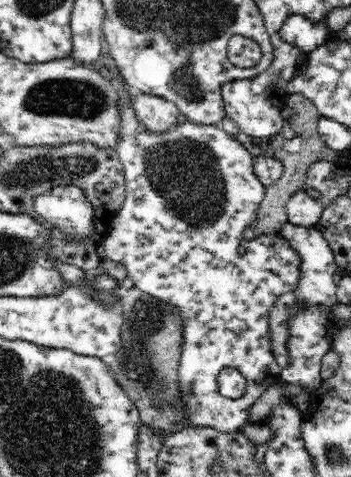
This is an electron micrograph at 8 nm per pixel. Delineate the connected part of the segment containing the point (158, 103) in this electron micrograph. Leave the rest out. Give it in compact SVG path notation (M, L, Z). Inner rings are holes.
M137 91L133 92L132 97L136 115L148 131L166 133L178 125L179 121L183 121L179 109L167 99Z

